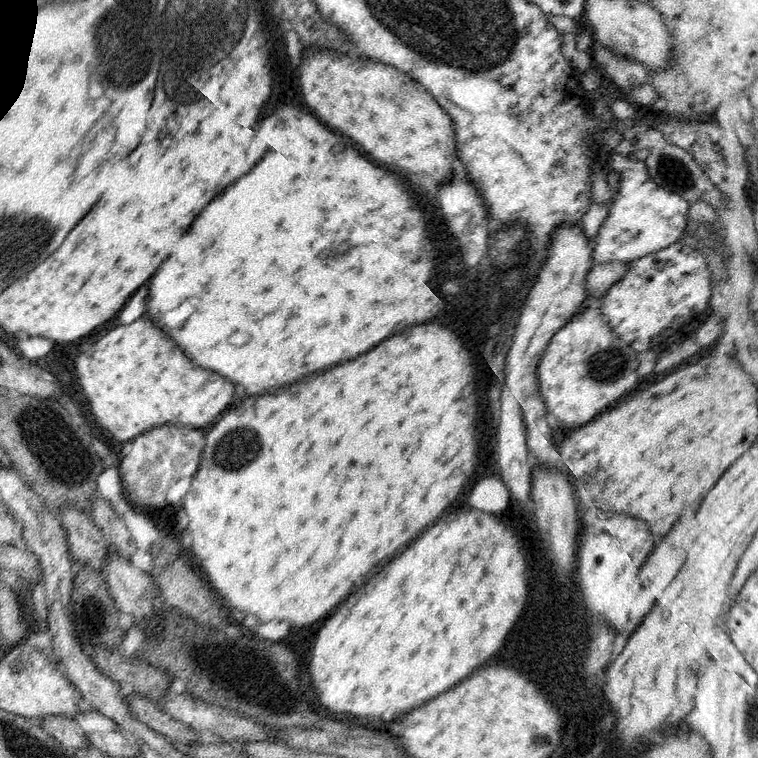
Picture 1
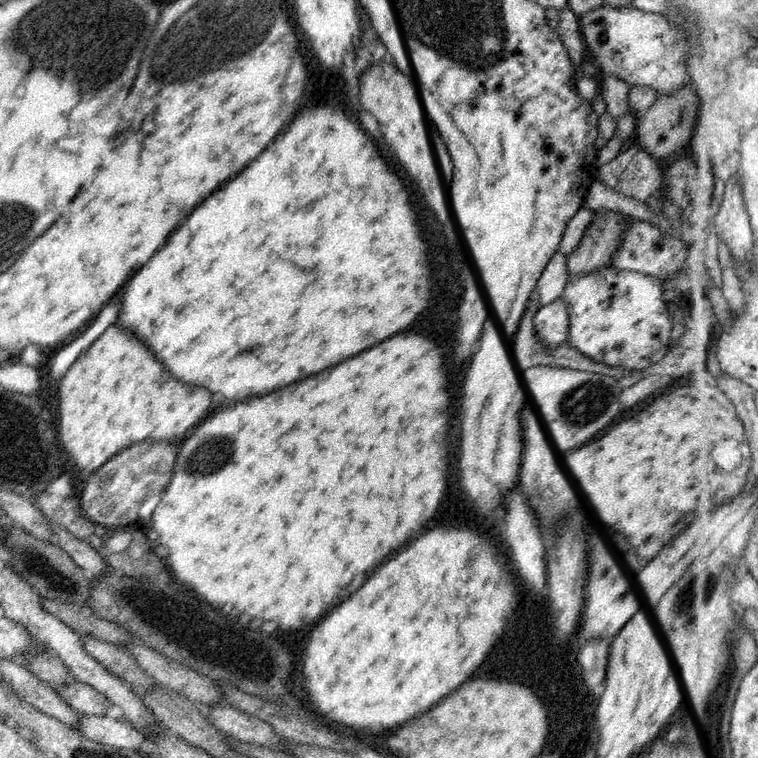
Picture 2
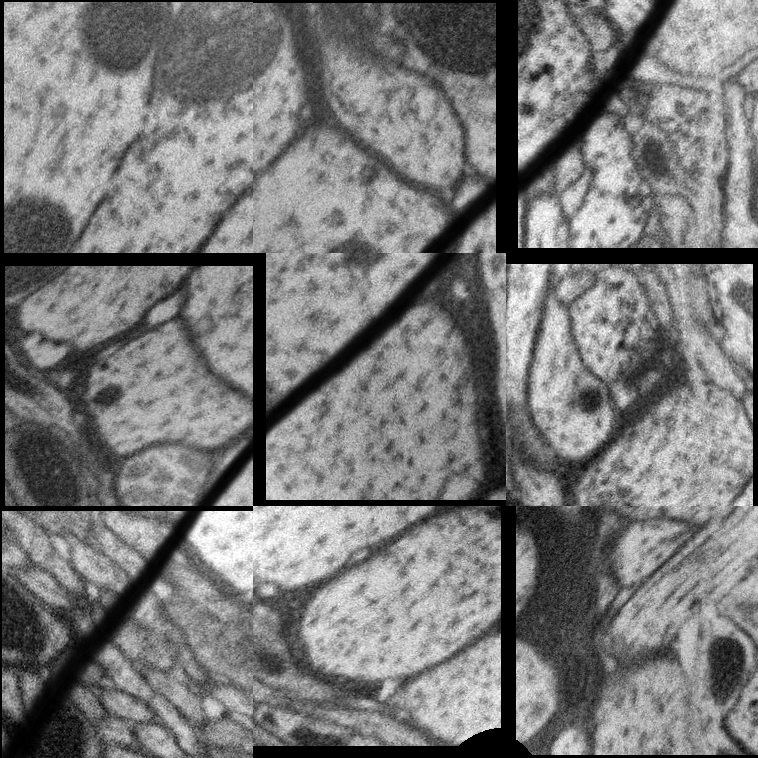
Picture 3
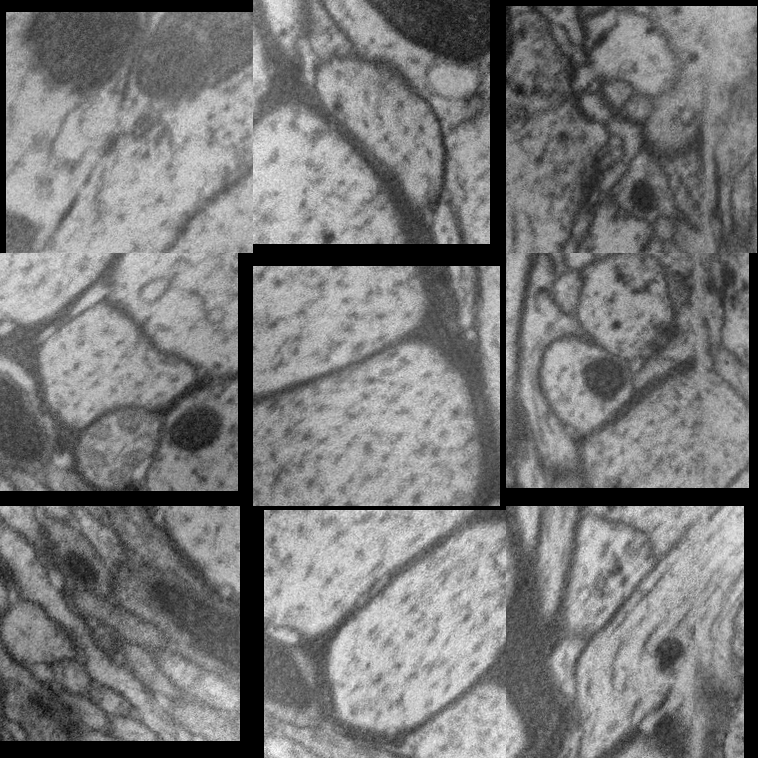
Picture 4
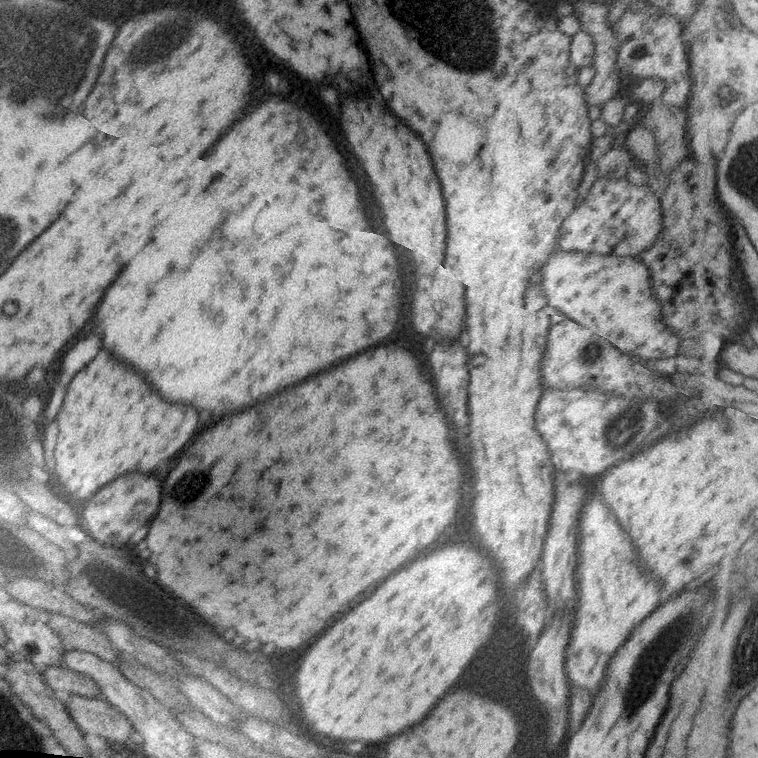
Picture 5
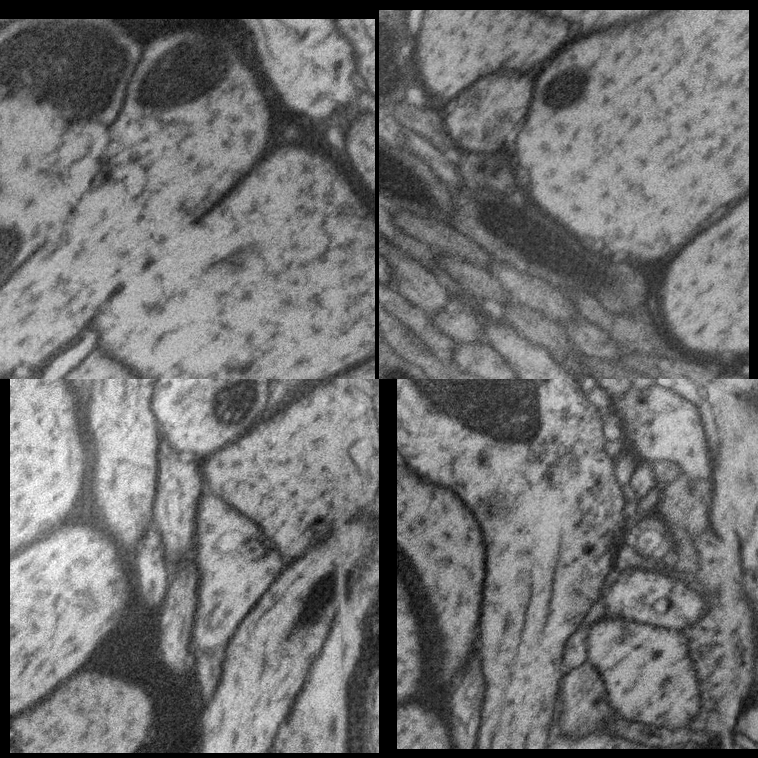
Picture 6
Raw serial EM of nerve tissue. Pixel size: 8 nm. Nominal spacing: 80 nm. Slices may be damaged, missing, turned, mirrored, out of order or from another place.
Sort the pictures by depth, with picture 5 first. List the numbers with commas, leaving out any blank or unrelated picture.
5, 6, 2, 4, 1, 3

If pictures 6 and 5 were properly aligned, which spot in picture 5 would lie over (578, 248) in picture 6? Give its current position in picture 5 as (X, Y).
(218, 628)

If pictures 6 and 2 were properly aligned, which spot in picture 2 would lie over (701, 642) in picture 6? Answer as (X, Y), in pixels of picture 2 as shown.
(669, 285)

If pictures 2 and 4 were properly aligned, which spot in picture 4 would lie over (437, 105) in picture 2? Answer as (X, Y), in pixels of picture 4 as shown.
(430, 99)

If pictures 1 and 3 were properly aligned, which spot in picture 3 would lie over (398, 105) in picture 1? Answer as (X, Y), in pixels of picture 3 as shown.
(418, 120)

